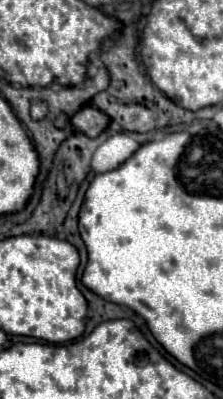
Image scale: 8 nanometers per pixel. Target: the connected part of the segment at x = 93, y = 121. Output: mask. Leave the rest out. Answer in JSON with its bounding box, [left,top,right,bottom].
[71,105,111,137]

